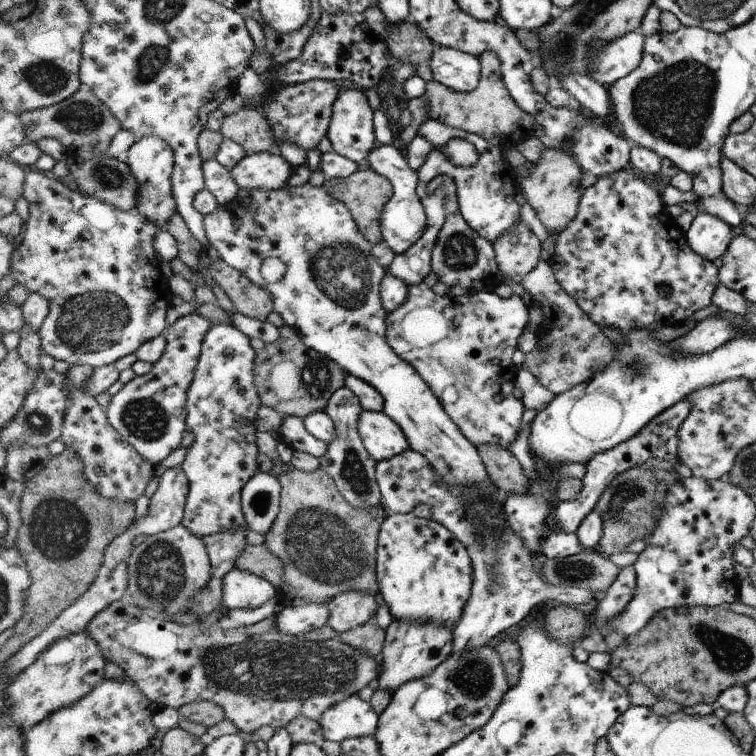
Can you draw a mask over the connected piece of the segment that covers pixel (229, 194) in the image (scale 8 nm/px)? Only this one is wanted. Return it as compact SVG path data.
M217 159L205 162L207 189L216 194L220 205L234 202L239 186L234 182L230 170L226 169Z

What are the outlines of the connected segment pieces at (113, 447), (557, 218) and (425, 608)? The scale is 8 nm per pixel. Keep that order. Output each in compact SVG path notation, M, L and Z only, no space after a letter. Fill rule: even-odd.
M90 365L71 366L66 376L70 385L66 392L70 394L70 408L65 416L65 433L62 439L67 448L74 448L81 454L85 462L85 471L97 492L102 496L121 500L137 501L144 497L148 486L156 477L153 462L148 462L145 456L138 452L137 447L130 444L110 422L108 409L96 400L96 396L86 390L90 380L94 378L96 368Z
M548 146L544 148L540 160L534 165L535 169L532 170L530 176L525 179L519 178L518 184L522 186L524 201L534 208L540 222L548 229L548 238L540 245L540 259L547 262L553 257L557 244L556 241L554 242L553 235L557 235L558 238L558 234L564 233L569 225L577 220L583 197L580 181L584 172L578 160L570 156L570 152L562 148L548 148Z
M391 513L381 525L377 545L378 597L394 620L434 622L453 631L473 598L473 560L465 544L448 527L412 513Z

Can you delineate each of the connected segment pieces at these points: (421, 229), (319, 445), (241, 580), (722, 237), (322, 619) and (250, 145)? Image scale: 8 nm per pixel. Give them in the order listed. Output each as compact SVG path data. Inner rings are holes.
M392 144L373 149L367 162L369 169L388 178L393 184L393 198L385 206L381 221L381 233L384 235L382 241L395 255L405 253L420 240L428 225L428 215L425 213L420 196L417 194L420 176L417 174L417 170L408 166L406 158Z
M286 416L279 430L280 442L286 444L293 452L311 454L322 458L326 454L327 444L309 433L305 420L300 416Z
M234 567L224 578L225 609L255 609L280 594L269 580Z
M698 211L685 235L695 252L708 262L717 264L728 252L730 241L736 234L733 227L729 223L722 222L721 218Z
M308 603L298 607L286 605L276 614L276 631L290 636L305 635L327 624L329 607L327 604Z
M243 107L231 116L225 116L220 132L226 139L244 146L248 154L255 154L270 152L275 138L272 130L264 114L260 114L256 108Z

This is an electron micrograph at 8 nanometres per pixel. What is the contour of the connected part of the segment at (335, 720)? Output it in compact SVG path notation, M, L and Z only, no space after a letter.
M352 694L326 709L318 724L322 726L325 741L340 743L344 738L374 736L378 716L368 701L362 700L359 694Z

